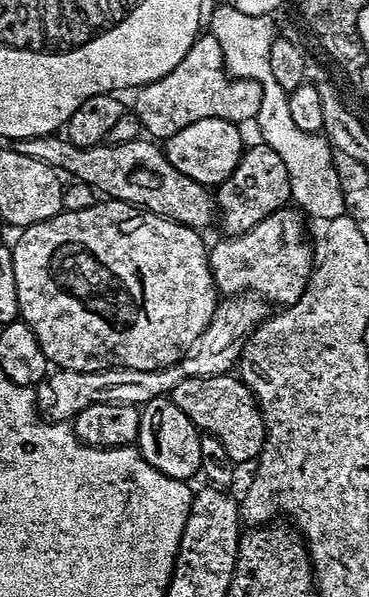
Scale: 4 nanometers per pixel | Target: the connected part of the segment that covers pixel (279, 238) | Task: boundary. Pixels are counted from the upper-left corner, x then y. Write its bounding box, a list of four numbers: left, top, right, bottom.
[208,208,314,307]

